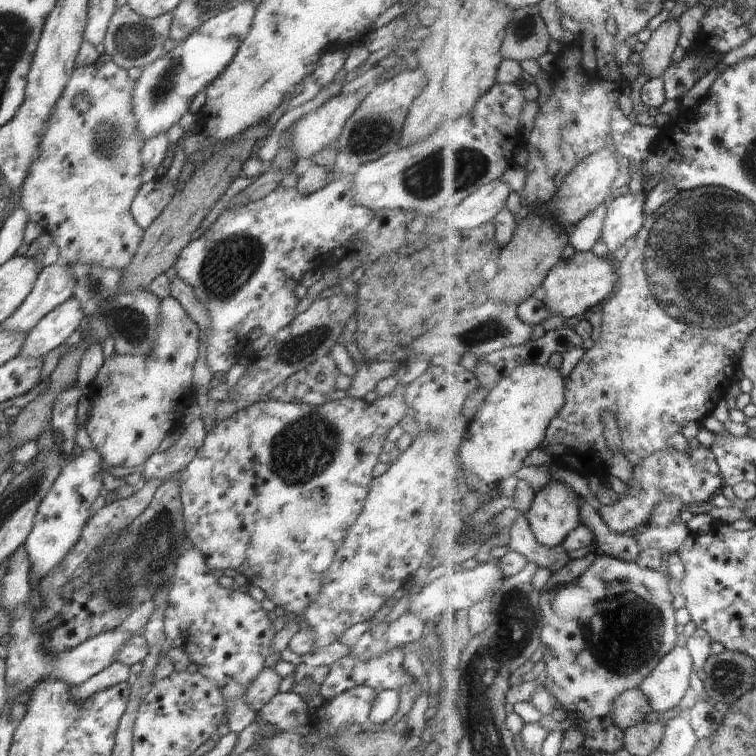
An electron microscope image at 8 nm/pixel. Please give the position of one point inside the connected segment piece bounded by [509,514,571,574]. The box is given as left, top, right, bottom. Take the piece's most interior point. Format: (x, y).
(522, 535)

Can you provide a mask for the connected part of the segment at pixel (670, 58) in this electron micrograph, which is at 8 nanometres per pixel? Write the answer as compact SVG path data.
M667 20L660 28L652 33L643 52L635 59L642 66L640 73L633 82L644 82L664 76L674 64L674 52L680 46L682 26L676 20Z

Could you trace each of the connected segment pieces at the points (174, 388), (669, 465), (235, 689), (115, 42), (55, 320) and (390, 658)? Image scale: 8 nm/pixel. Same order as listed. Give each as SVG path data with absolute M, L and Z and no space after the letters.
M172 296L166 297L160 301L160 316L161 322L159 323L159 333L157 334L157 338L155 340L153 352L145 357L142 355L118 355L116 352L114 352L110 358L104 361L103 365L97 372L97 377L93 380L91 386L88 388L89 390L86 395L88 396L92 409L89 419L85 424L85 428L91 438L94 449L101 454L101 458L104 459L104 462L106 462L107 469L110 467L116 468L116 466L127 466L128 468L132 468L132 466L138 466L139 464L142 464L142 462L146 461L150 455L153 455L154 452L156 452L156 449L158 446L160 446L160 442L162 442L166 436L183 425L183 411L193 401L195 381L192 376L194 365L198 358L199 328L197 327L197 324L188 316L188 313L182 308L182 306L180 306L180 303Z
M688 445L684 450L670 447L654 454L639 467L634 467L634 477L629 486L634 490L640 490L640 494L634 492L634 495L623 496L620 503L612 506L603 504L600 512L614 533L636 533L646 528L654 508L662 500L668 500L668 496L681 499L684 506L704 504L721 493L725 485L721 464L718 462L717 454L710 447L700 445L692 448Z
M187 534L183 541L188 547L176 559L165 610L165 635L172 648L183 648L191 665L213 681L216 688L221 688L228 712L226 723L230 731L240 733L258 714L247 705L245 694L265 668L266 658L273 654L273 616L248 593L223 587L212 575L202 553L190 544Z
M127 4L120 6L114 11L102 42L105 52L110 54L112 61L124 70L128 71L134 66L144 68L165 54L162 45L169 38L172 19L170 13L164 13L153 19L144 18Z
M76 297L68 298L28 332L20 355L44 359L53 348L65 344L72 332L79 330L85 316L81 302Z
M396 648L368 660L353 657L352 655L343 656L340 660L336 660L334 664L331 664L328 675L322 684L319 685L318 692L328 702L335 696L360 685L366 685L377 690L394 689L397 691L402 685L414 680L414 677L402 667L402 653L400 649Z

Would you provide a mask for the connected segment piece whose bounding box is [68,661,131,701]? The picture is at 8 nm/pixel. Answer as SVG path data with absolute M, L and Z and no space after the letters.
M118 661L107 666L102 672L96 676L89 678L86 682L76 686L68 686L73 699L83 701L89 699L96 692L110 688L118 683L128 680L131 670L129 666L119 663Z

